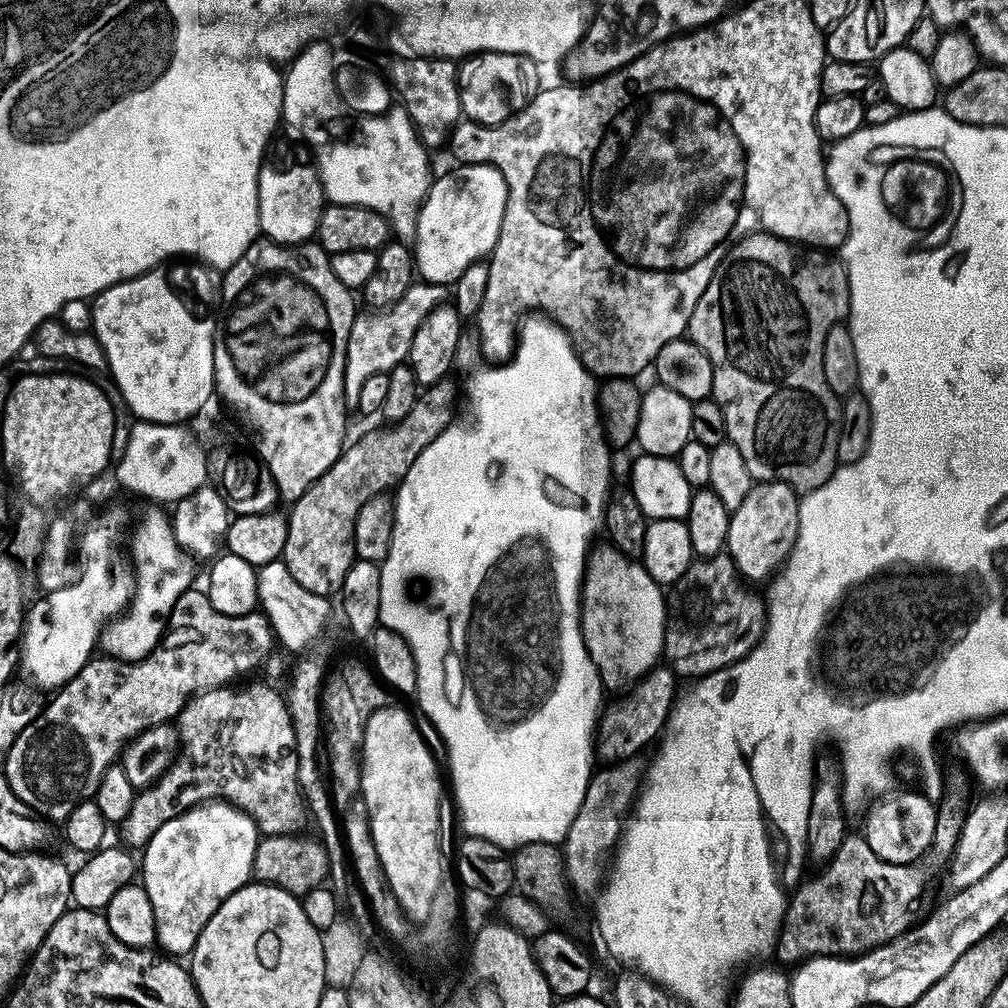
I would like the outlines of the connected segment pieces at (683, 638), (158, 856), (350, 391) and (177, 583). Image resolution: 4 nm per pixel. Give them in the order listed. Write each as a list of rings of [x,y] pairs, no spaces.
[[[727,554],[710,556],[688,567],[688,573],[678,585],[680,613],[669,619],[664,635],[663,659],[677,677],[709,676],[750,655],[757,641],[752,628],[759,629],[765,623],[766,604],[743,586],[748,587],[742,583],[735,562]]]
[[[223,800],[199,804],[197,808],[170,818],[166,826],[158,826],[156,833],[142,849],[144,861],[139,861],[138,876],[146,890],[150,906],[154,908],[156,944],[164,947],[163,951],[169,957],[187,957],[198,942],[198,934],[202,934],[202,926],[210,922],[214,910],[218,910],[218,906],[222,906],[222,902],[226,902],[230,894],[234,894],[253,879],[254,850],[261,838],[253,820],[241,808],[226,804]]]
[[[413,282],[398,302],[394,302],[379,314],[364,310],[357,315],[356,321],[350,326],[344,367],[344,398],[349,405],[356,405],[362,385],[365,384],[366,378],[370,378],[370,374],[389,373],[407,361],[410,342],[414,342],[418,326],[422,326],[426,317],[445,303],[449,296],[449,289],[443,284]]]
[[[152,506],[152,509],[141,518],[131,529],[132,532],[132,556],[130,552],[130,567],[134,573],[134,587],[132,600],[127,608],[119,616],[111,619],[100,631],[98,648],[105,657],[114,660],[141,660],[146,658],[158,646],[158,642],[164,636],[164,629],[168,627],[168,619],[172,613],[174,602],[182,598],[182,594],[193,587],[196,576],[197,563],[184,549],[176,545],[174,530],[169,513],[163,507]]]

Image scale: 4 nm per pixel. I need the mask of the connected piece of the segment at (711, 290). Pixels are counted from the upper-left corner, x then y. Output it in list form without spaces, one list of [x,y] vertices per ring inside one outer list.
[[[751,232],[746,238],[739,240],[725,256],[718,270],[712,275],[710,286],[702,290],[702,298],[698,298],[698,306],[694,306],[694,314],[688,323],[687,335],[693,344],[704,351],[710,358],[710,366],[714,370],[711,399],[722,410],[722,418],[726,418],[726,434],[728,440],[738,446],[742,458],[746,458],[746,466],[752,471],[753,481],[781,480],[795,488],[797,493],[811,494],[821,488],[838,467],[836,451],[838,450],[838,434],[840,433],[841,397],[830,390],[826,382],[826,374],[822,374],[822,346],[826,342],[826,334],[835,324],[841,323],[849,315],[848,306],[848,272],[835,255],[824,250],[801,246],[790,240],[772,236],[768,232]]]

